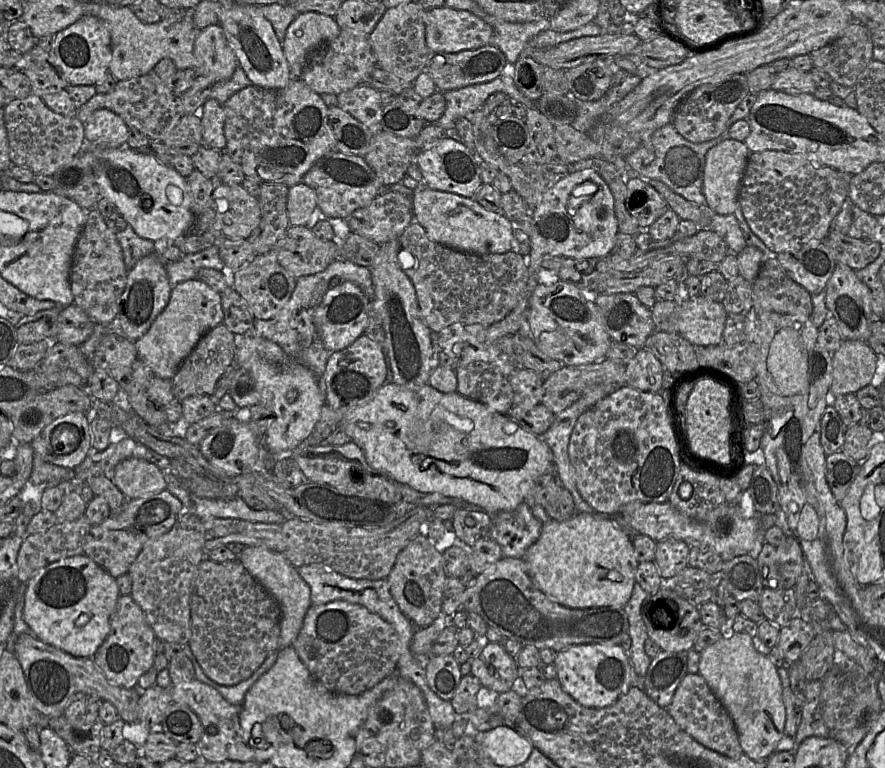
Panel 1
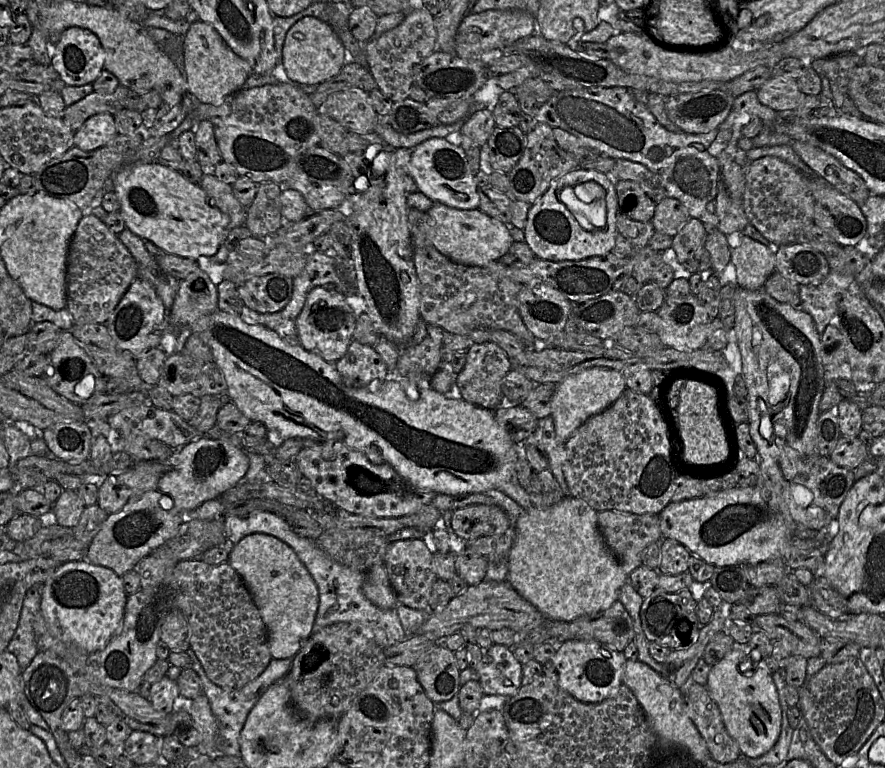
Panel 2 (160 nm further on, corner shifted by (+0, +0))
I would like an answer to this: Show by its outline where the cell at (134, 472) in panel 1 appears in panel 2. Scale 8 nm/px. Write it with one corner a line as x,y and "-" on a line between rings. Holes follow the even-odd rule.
206,437
198,438
179,450
175,450
171,458
162,463
170,464
170,470
159,480
157,490
170,496
173,499
175,508
182,512
194,510
208,500
220,498
240,483
249,468
249,458
244,450
237,448
230,442

